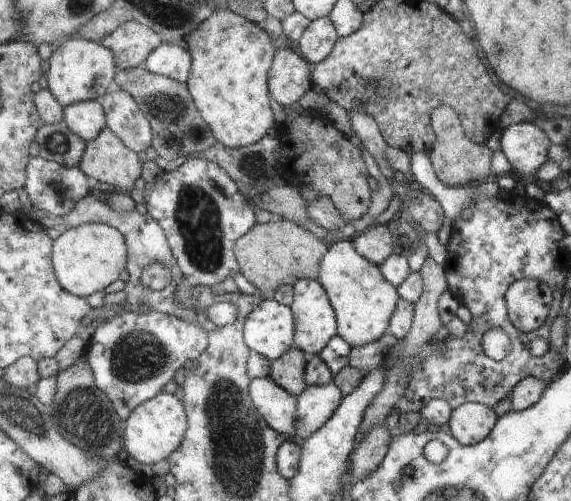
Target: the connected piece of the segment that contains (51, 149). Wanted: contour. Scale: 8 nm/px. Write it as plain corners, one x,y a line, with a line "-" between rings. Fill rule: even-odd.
65,122
43,124
37,141
42,158
71,168
81,166
83,154
87,150
87,142
77,136

